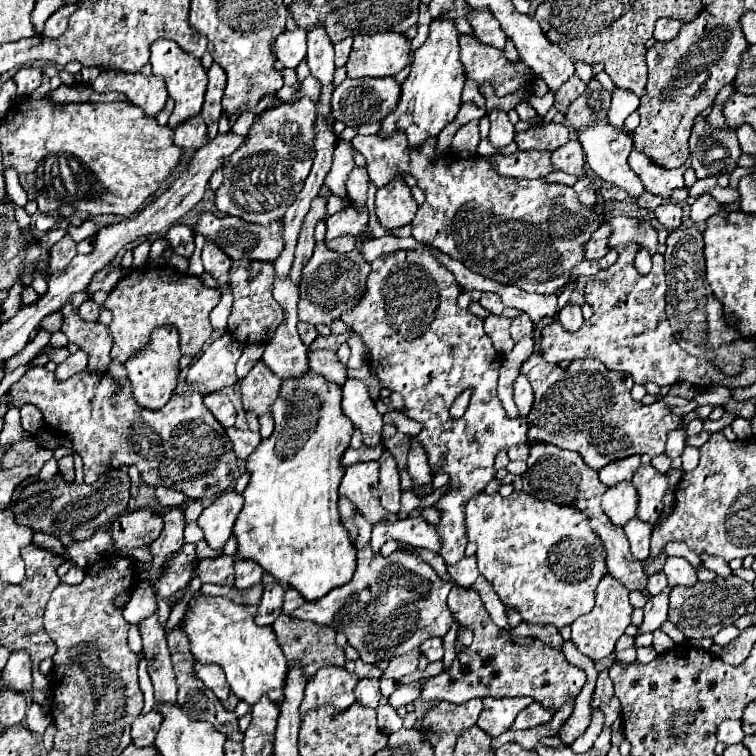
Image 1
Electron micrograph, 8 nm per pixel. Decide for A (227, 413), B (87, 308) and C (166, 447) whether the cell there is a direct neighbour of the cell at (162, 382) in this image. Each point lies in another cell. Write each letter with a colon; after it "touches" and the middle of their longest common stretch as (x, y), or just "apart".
A: apart
B: apart
C: touches (142, 406)

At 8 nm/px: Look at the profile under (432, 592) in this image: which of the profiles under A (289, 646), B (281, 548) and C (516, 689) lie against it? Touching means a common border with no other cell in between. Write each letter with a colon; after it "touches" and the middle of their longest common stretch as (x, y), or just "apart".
A: touches (313, 622)
B: touches (342, 584)
C: touches (447, 602)

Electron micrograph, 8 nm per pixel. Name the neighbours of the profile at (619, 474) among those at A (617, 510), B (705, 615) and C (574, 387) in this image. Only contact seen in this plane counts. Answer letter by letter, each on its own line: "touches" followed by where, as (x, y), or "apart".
A: touches (619, 482)
B: apart
C: touches (619, 458)

